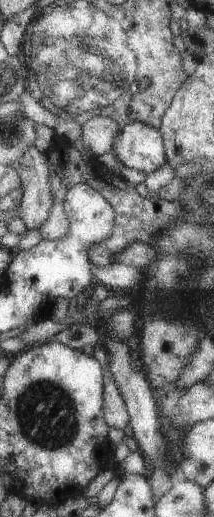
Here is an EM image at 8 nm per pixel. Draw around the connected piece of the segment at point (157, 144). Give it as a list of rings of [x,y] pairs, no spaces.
[[[141,122],[121,126],[113,140],[112,154],[122,166],[145,172],[155,172],[165,164],[164,137],[160,129]]]

